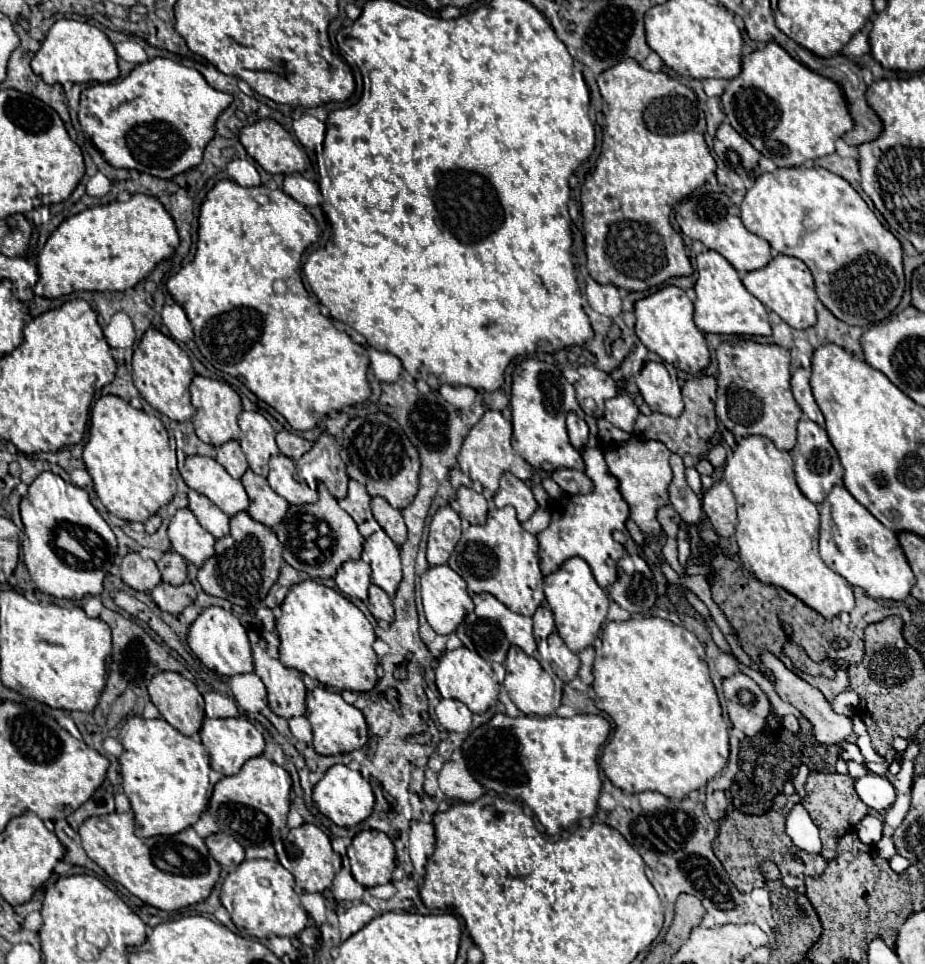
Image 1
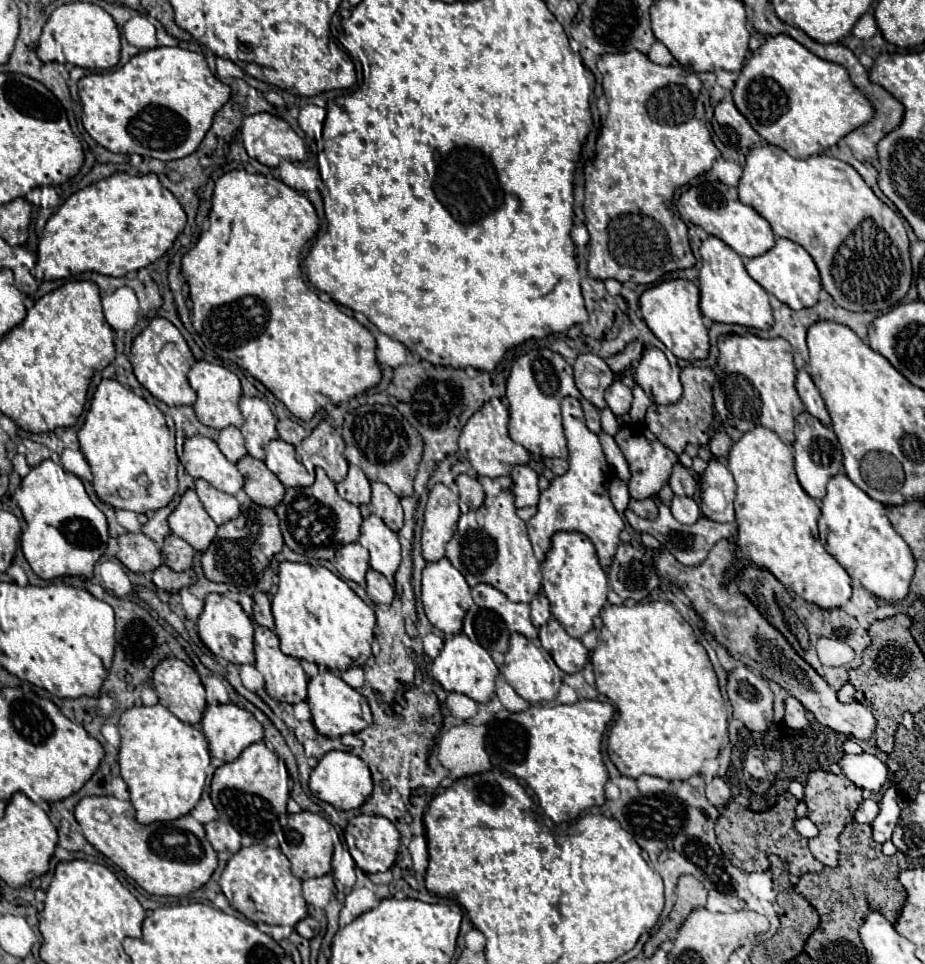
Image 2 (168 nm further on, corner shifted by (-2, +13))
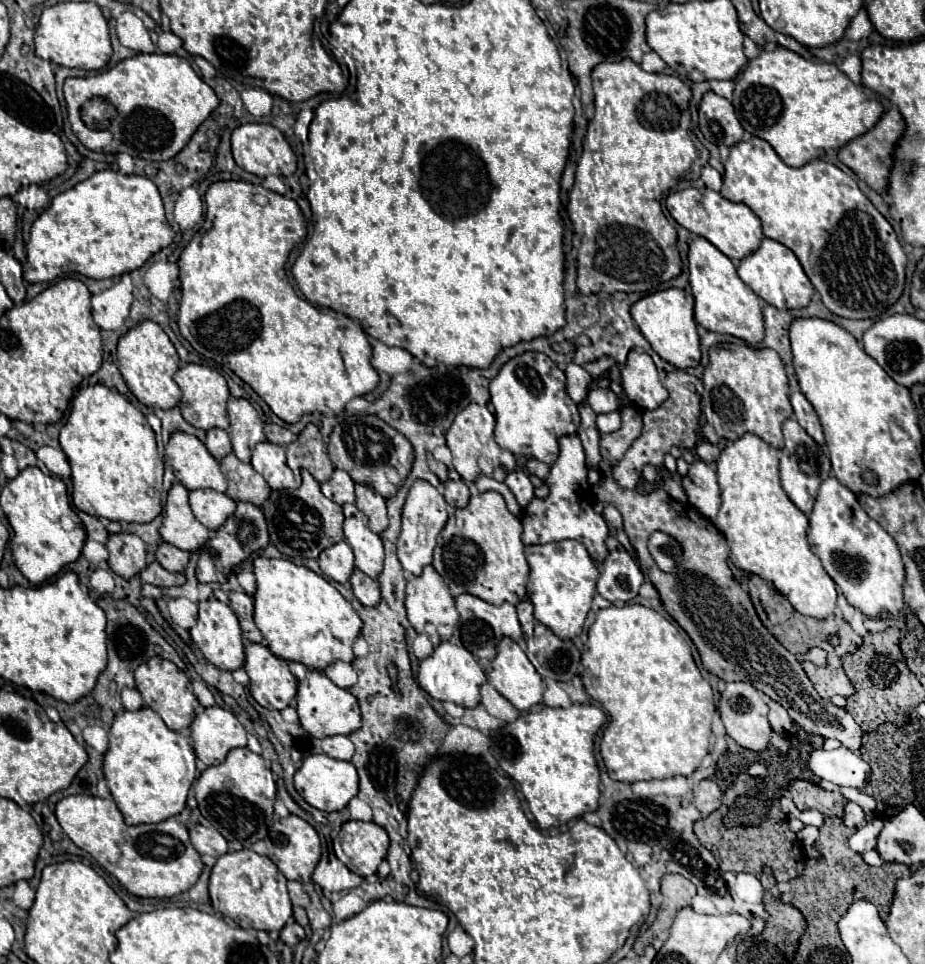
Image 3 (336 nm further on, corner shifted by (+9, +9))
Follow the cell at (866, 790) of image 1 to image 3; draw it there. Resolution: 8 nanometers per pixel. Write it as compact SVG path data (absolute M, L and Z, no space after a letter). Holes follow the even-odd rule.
M838 747L834 751L812 751L808 765L820 779L826 779L840 787L862 789L870 781L868 763L846 747Z

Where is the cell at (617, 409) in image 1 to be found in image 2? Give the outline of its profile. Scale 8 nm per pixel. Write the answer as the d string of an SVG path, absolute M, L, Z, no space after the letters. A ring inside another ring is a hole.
M613 381L607 389L605 389L605 401L607 401L607 407L615 413L615 415L623 415L631 409L631 401L633 401L633 395L631 395L631 389L625 387L621 381Z

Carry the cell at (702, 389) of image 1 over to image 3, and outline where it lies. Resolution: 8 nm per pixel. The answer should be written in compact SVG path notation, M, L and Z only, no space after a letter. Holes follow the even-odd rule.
M672 371L664 379L664 387L668 389L670 397L654 411L644 411L644 429L642 435L630 445L626 455L612 465L612 479L626 489L634 489L640 479L640 471L644 465L662 465L664 455L670 447L680 449L694 449L696 447L696 431L700 427L700 379L688 375L686 371Z

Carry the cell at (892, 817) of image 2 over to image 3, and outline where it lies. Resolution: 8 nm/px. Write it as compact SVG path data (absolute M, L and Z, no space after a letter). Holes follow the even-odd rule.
M874 817L870 821L866 821L862 827L856 829L856 833L850 837L850 847L856 851L856 853L864 853L864 851L870 851L876 847L876 839L880 835L884 827L884 821L880 817Z

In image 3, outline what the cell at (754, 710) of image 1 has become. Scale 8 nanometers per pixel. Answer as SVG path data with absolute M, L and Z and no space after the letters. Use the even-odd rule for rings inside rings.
M736 681L736 683L726 683L726 689L720 695L720 717L726 727L726 733L742 747L752 749L752 751L764 751L768 747L772 727L768 723L768 705L762 701L762 695L758 689L754 689L748 683Z

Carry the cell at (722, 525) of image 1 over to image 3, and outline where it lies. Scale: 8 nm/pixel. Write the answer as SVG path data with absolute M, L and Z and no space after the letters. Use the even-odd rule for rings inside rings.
M696 459L690 465L688 475L682 479L682 485L690 505L694 505L700 515L714 521L720 509L720 487L716 479L716 469L702 459Z

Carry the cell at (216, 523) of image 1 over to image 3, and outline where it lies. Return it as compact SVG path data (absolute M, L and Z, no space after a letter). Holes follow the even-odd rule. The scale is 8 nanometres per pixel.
M194 489L190 491L190 509L202 525L216 531L236 511L236 501L214 489Z

